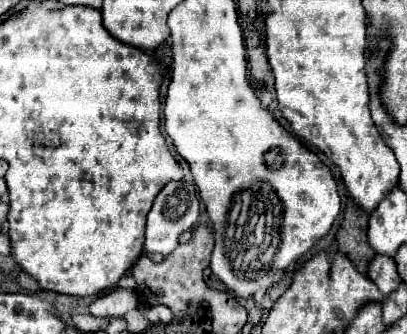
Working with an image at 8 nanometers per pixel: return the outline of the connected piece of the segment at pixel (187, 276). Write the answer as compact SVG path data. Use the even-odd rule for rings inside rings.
M199 225L193 229L189 243L179 245L171 255L165 255L161 263L153 263L147 257L139 257L139 261L133 267L133 277L137 283L137 291L141 291L145 303L165 305L173 311L175 317L195 315L207 291L207 285L203 281L203 271L209 267L213 243L215 243L213 229L207 225Z

